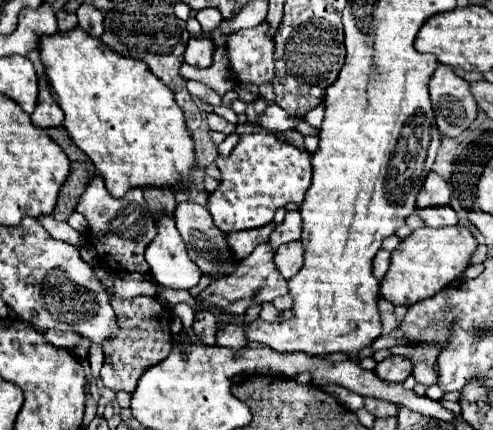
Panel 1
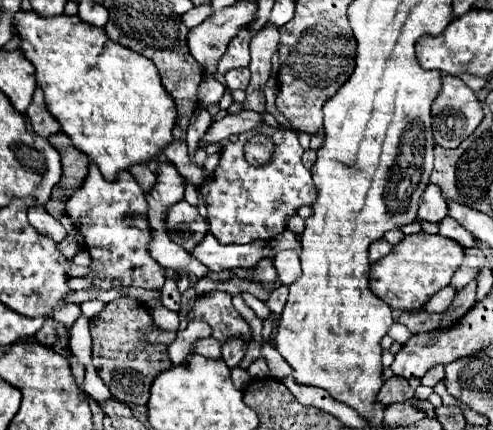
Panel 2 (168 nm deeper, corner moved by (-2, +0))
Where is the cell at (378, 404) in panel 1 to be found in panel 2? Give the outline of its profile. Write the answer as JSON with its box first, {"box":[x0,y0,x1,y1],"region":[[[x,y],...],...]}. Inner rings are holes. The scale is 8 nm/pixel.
{"box":[378,376,414,406],"region":[[[392,376],[390,380],[384,382],[384,386],[380,388],[378,392],[378,400],[386,406],[394,404],[394,402],[402,402],[402,400],[408,400],[414,396],[414,390],[410,388],[408,380],[406,378],[400,378],[400,376]]]}

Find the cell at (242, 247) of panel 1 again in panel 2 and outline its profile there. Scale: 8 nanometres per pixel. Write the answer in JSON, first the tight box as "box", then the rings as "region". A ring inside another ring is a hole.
{"box":[188,234,272,272],"region":[[[206,234],[206,238],[196,244],[192,250],[188,250],[196,260],[200,260],[204,266],[208,266],[212,272],[232,270],[232,268],[250,268],[262,258],[272,256],[272,248],[266,242],[254,242],[254,244],[218,244],[212,234]]]}

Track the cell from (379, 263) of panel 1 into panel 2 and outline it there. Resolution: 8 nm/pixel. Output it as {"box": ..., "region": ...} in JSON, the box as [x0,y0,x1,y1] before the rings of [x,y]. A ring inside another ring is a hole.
{"box":[370,238,392,262],"region":[[[382,238],[382,240],[376,240],[376,242],[370,246],[370,262],[378,262],[378,260],[384,258],[390,250],[392,250],[392,244],[388,244],[384,238]]]}

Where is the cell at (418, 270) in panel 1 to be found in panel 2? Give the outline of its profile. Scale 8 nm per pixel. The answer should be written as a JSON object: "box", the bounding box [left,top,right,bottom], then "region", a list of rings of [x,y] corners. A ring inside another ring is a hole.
{"box":[370,234,464,312],"region":[[[410,234],[400,240],[388,256],[370,266],[370,290],[382,298],[390,308],[400,308],[406,312],[420,310],[424,304],[444,286],[450,284],[452,274],[464,260],[464,248],[458,248],[454,240],[446,240],[440,234]]]}

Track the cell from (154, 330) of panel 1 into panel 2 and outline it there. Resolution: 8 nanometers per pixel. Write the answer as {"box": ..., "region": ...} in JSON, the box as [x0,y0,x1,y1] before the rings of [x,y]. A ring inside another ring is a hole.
{"box":[90,296,170,406],"region":[[[124,296],[110,302],[100,316],[90,320],[90,336],[92,336],[92,364],[98,370],[98,376],[108,386],[114,400],[124,404],[140,404],[144,406],[150,398],[150,386],[154,378],[170,370],[170,358],[166,346],[148,346],[138,340],[138,332],[144,326],[152,326],[152,318],[144,304],[138,300]]]}

